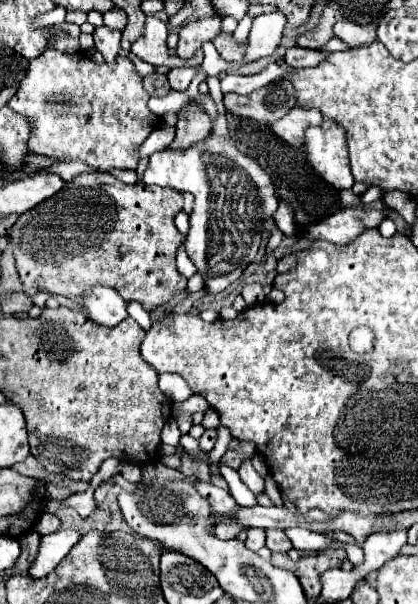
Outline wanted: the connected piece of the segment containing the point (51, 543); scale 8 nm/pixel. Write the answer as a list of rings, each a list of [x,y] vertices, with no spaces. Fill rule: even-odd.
[[[67,528],[67,530],[53,532],[49,536],[43,536],[37,562],[33,568],[29,568],[29,576],[31,578],[45,578],[53,570],[53,566],[57,566],[69,554],[71,546],[79,538],[81,536],[75,528]]]

